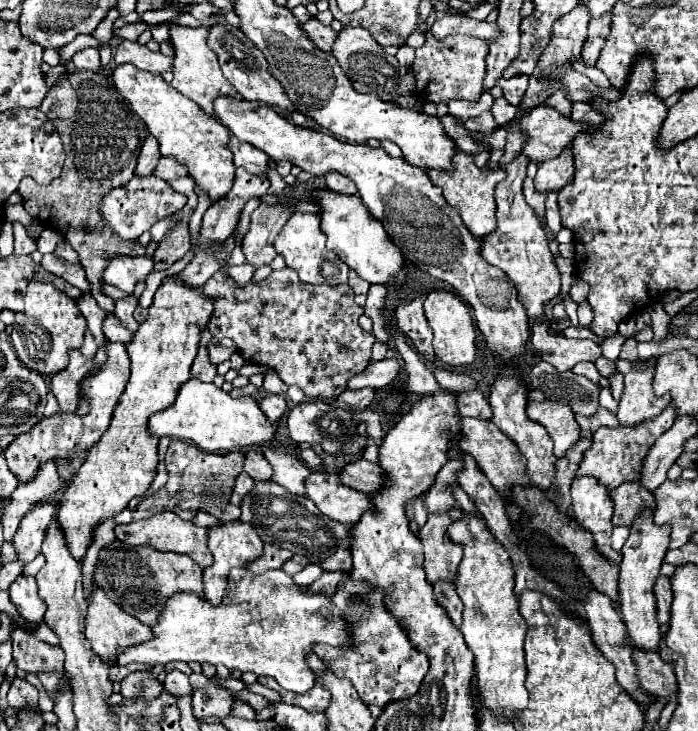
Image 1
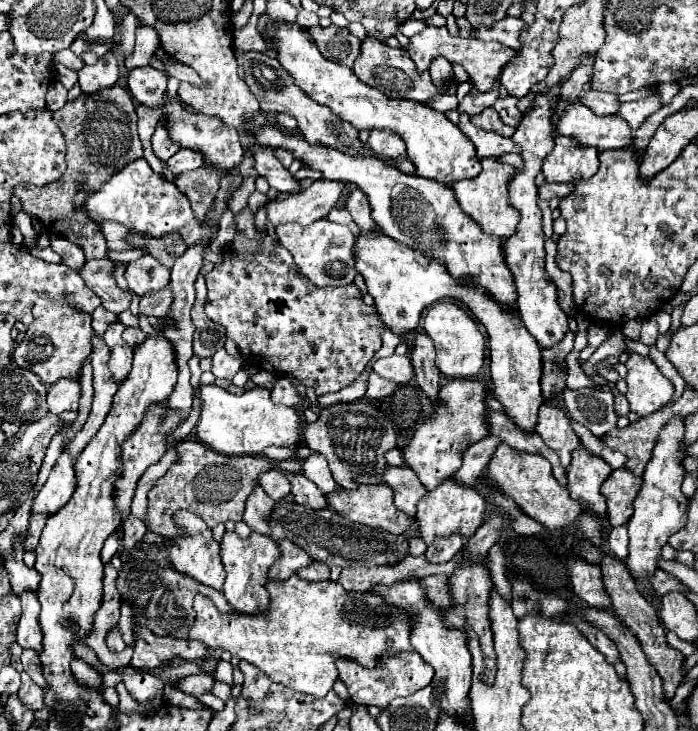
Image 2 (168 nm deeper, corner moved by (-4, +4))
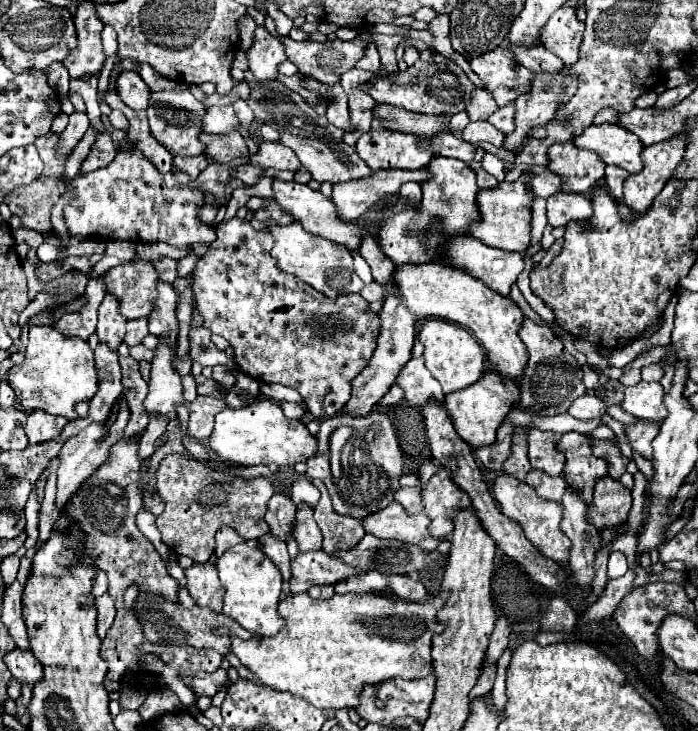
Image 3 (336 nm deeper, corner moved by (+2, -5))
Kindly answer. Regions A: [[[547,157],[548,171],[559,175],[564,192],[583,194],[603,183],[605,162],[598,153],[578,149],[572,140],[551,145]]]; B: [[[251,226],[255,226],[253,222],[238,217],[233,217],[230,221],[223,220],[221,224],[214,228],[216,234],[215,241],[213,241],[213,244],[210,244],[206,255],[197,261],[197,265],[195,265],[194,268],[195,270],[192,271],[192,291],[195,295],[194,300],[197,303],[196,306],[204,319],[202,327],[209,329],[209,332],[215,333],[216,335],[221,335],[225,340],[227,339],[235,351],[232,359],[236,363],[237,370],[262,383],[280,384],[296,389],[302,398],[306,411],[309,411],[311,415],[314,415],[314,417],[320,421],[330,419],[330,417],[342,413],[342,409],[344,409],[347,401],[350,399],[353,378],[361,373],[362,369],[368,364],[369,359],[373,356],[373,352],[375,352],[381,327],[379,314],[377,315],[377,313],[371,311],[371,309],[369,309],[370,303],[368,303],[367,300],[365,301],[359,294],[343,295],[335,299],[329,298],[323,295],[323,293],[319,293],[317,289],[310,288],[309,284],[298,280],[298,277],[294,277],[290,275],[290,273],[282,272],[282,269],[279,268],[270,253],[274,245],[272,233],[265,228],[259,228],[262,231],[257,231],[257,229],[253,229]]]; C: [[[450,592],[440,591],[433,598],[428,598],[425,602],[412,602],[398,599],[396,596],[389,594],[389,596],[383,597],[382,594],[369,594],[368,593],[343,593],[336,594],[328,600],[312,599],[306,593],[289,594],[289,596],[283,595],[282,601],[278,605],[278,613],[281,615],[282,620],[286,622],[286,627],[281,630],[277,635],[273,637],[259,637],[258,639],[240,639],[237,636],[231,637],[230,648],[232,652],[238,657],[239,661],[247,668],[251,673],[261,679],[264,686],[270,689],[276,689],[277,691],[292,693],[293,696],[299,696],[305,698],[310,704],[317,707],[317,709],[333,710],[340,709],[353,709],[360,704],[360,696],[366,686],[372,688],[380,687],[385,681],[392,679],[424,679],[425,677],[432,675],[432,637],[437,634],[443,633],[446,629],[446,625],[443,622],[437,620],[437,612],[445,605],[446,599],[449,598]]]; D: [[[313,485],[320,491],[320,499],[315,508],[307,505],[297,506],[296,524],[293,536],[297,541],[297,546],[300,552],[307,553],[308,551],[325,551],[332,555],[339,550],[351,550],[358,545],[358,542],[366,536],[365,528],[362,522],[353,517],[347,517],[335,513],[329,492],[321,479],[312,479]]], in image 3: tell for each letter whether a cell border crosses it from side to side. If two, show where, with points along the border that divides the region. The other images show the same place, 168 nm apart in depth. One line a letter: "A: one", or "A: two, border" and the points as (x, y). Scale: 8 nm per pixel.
A: one
B: one
C: one
D: two, border (313, 508), (313, 518), (321, 532), (322, 549)

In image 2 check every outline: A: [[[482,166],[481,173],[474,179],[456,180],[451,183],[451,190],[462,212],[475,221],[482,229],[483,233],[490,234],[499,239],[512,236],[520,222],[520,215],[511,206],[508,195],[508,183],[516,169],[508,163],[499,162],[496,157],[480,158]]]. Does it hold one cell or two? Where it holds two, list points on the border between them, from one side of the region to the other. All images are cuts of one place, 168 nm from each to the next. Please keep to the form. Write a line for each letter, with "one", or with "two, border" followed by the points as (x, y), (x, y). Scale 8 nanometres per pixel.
A: one

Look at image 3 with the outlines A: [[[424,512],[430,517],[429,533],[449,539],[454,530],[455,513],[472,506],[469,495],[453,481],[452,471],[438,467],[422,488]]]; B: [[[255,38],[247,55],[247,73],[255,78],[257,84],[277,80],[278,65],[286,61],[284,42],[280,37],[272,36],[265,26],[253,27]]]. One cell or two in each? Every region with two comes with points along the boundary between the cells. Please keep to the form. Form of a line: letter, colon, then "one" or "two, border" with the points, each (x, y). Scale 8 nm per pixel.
A: one
B: one

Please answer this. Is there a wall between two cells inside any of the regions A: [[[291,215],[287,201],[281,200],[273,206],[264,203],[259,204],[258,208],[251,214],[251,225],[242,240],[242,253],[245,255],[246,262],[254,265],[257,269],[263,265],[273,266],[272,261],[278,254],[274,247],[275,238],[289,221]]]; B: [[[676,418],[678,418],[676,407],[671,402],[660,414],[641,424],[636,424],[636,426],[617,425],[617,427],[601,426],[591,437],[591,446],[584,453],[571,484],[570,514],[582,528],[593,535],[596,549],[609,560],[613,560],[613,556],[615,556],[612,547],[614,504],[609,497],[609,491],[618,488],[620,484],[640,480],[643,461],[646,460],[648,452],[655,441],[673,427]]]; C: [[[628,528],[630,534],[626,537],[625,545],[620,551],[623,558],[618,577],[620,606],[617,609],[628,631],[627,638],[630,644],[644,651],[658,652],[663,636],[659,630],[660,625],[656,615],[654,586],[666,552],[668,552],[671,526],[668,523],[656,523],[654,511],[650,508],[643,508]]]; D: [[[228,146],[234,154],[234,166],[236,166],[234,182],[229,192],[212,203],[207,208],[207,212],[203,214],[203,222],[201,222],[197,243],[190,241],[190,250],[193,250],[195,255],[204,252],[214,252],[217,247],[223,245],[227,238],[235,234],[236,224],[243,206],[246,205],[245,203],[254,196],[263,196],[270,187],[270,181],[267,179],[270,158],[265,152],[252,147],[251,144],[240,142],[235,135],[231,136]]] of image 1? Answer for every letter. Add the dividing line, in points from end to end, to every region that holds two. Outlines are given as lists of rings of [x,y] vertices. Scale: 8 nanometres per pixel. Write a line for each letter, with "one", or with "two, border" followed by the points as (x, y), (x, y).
A: one
B: two, border (575, 475), (590, 475), (609, 490)
C: one
D: two, border (236, 167), (239, 166), (252, 174), (266, 178)

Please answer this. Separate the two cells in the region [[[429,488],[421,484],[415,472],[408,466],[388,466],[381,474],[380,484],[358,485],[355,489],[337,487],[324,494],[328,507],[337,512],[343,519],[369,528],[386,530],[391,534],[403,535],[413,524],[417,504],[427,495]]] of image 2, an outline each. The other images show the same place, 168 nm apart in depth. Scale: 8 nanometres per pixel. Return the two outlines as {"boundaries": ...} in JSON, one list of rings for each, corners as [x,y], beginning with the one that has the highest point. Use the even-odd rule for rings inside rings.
{"boundaries":[[[[387,465],[381,474],[380,483],[392,488],[396,508],[410,517],[416,516],[417,504],[429,491],[408,466],[398,468]]],[[[382,483],[378,485],[358,485],[355,489],[337,487],[332,492],[324,494],[328,507],[343,516],[343,519],[367,525],[369,528],[386,530],[391,534],[403,535],[405,531],[415,524],[415,521],[414,517],[407,516],[407,514],[396,508],[393,495],[392,488],[384,486]]]]}

